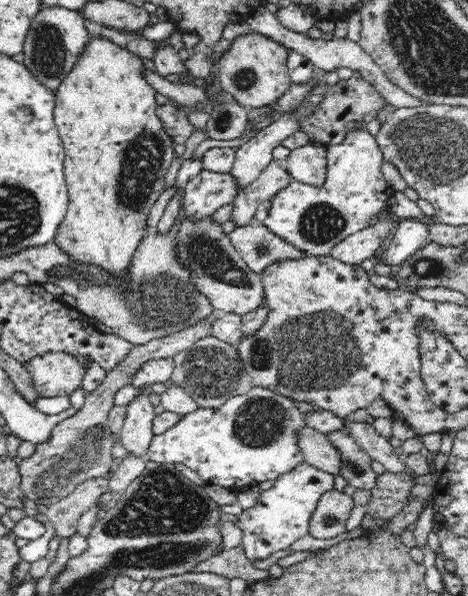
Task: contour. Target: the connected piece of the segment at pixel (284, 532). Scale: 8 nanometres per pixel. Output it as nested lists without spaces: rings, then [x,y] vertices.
[[[303,462],[299,467],[278,476],[271,488],[261,491],[257,503],[237,515],[236,525],[243,531],[241,545],[251,562],[265,560],[279,550],[309,534],[311,515],[322,494],[334,488],[337,476]]]

